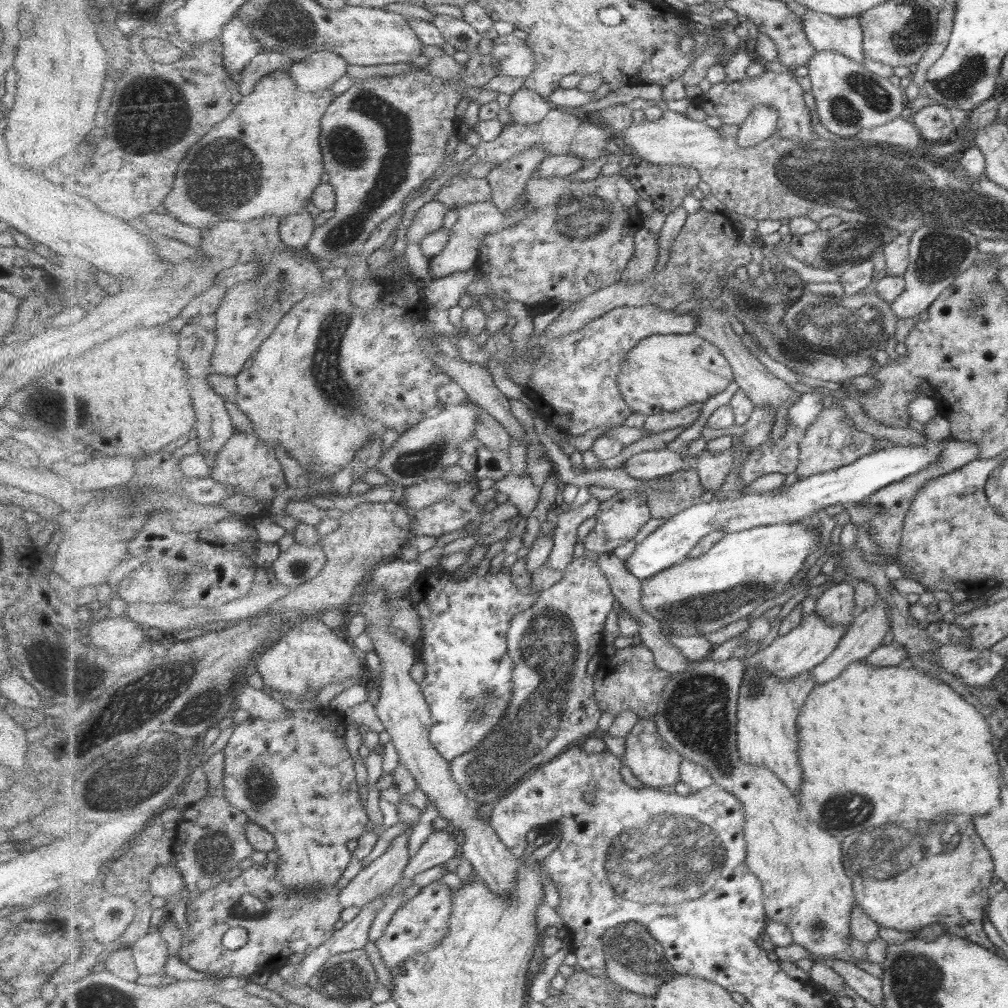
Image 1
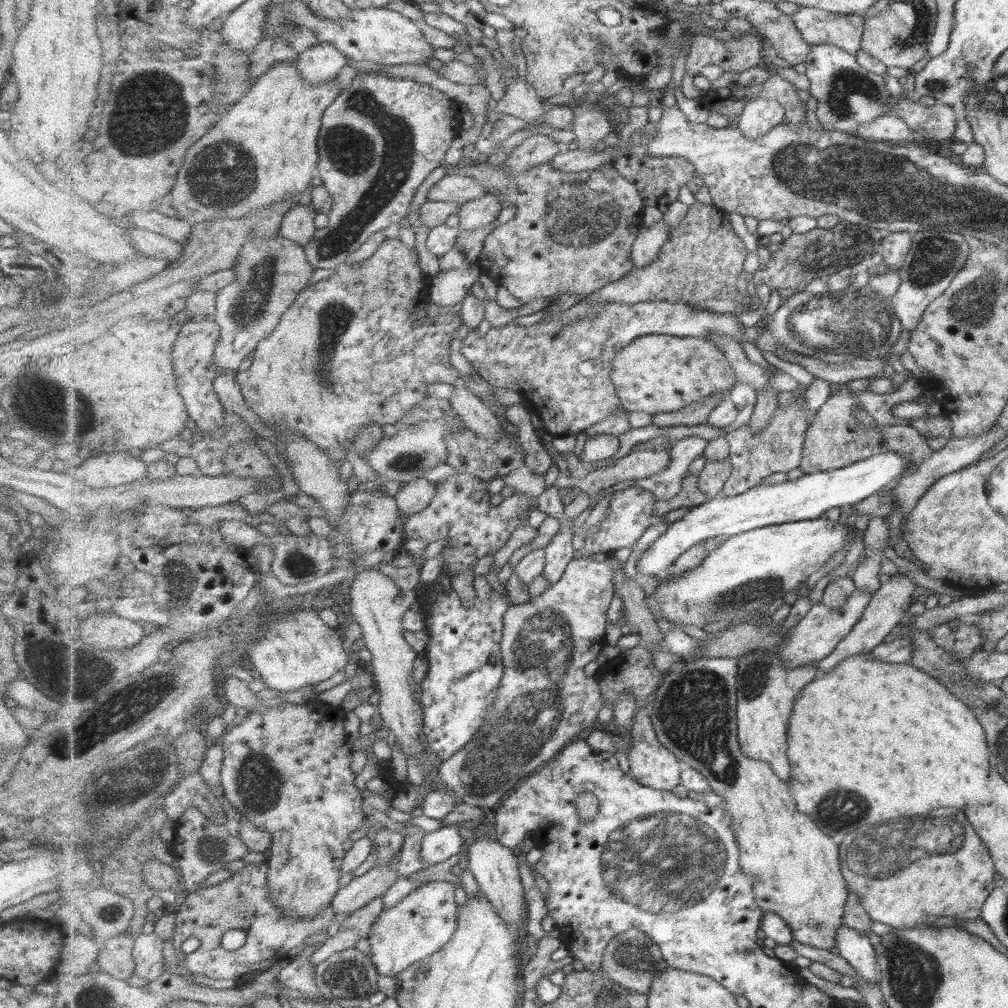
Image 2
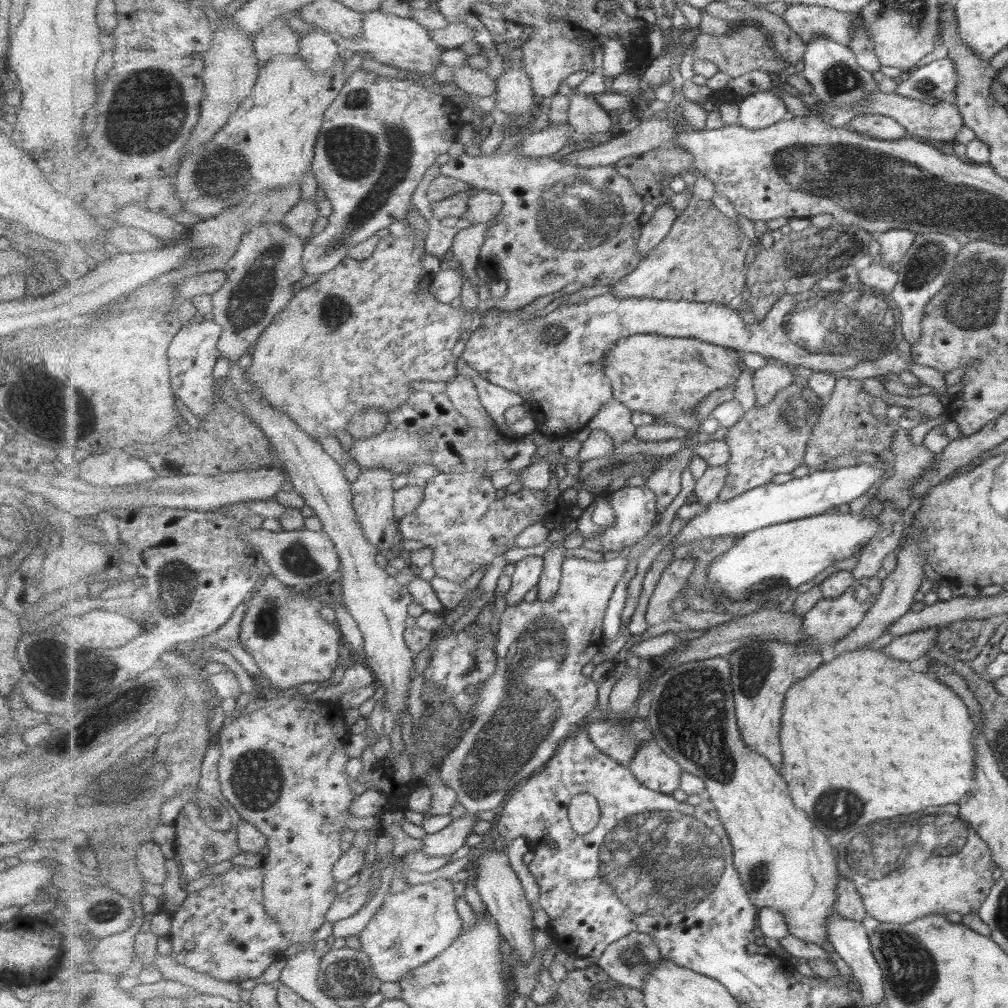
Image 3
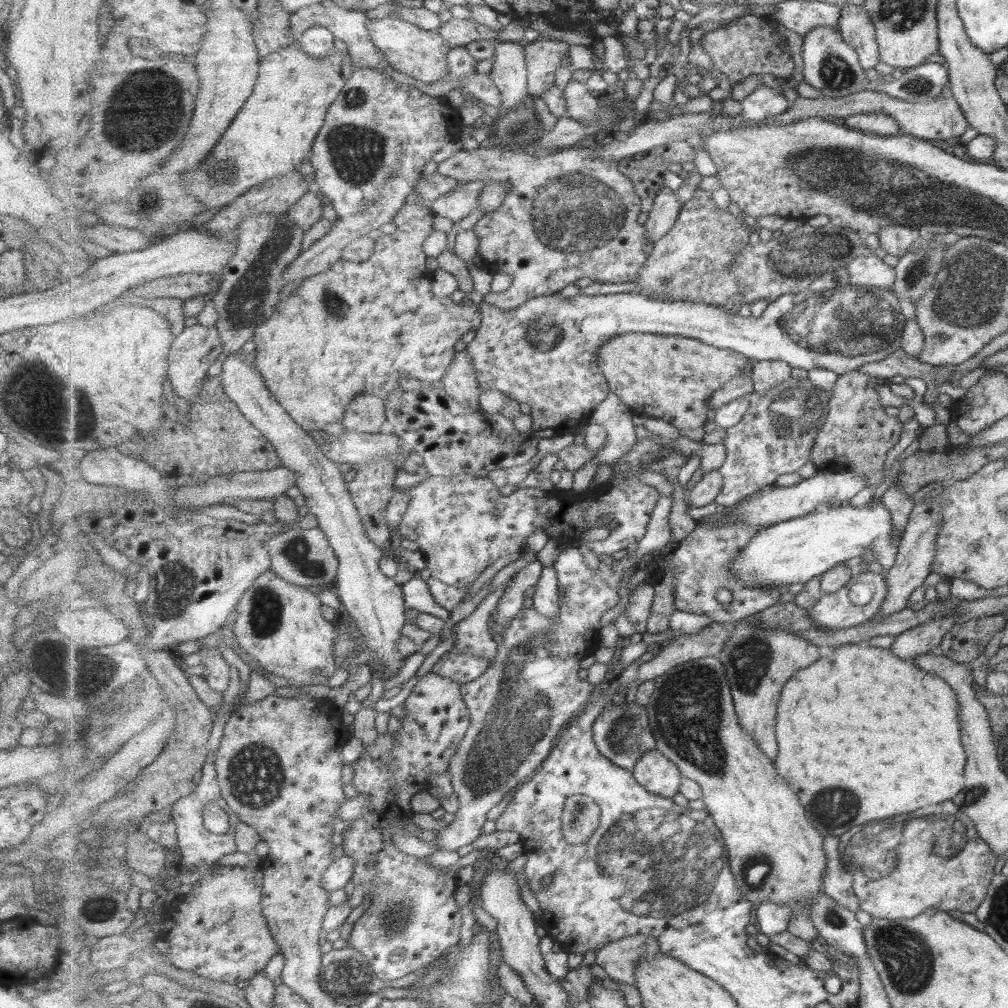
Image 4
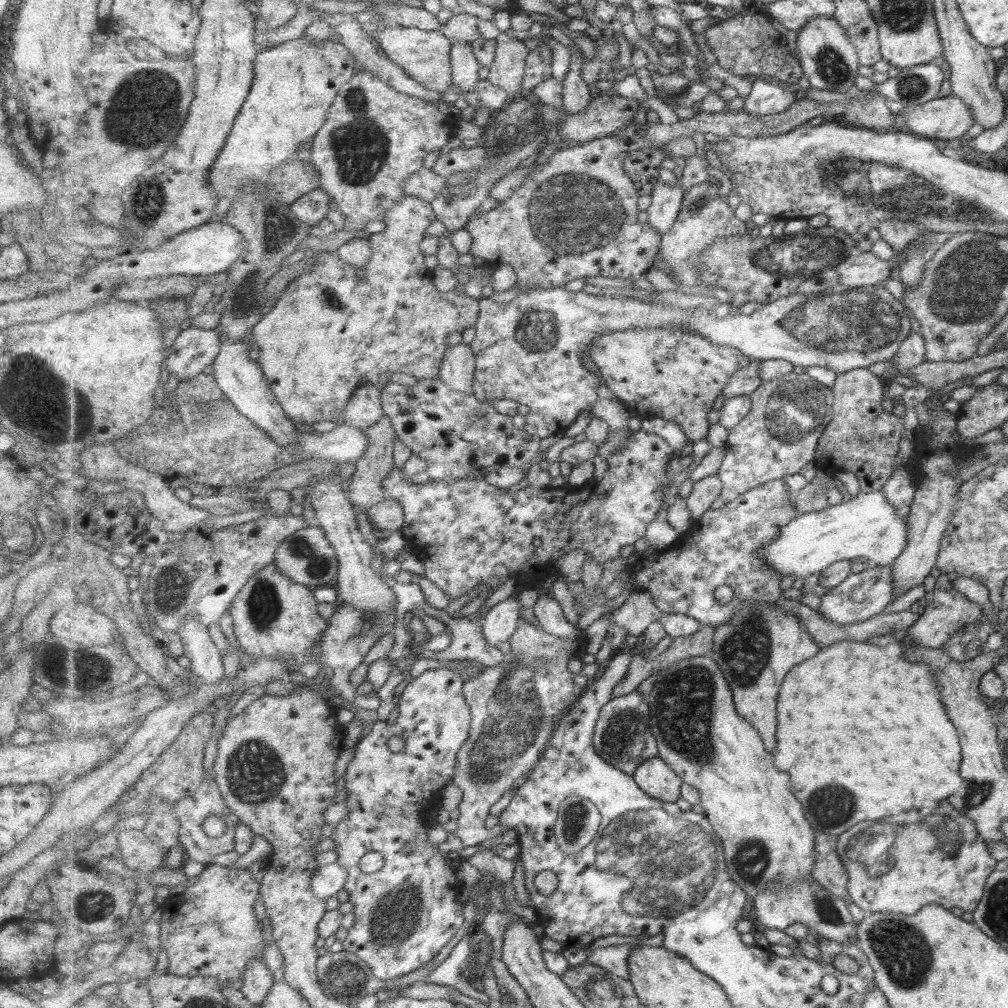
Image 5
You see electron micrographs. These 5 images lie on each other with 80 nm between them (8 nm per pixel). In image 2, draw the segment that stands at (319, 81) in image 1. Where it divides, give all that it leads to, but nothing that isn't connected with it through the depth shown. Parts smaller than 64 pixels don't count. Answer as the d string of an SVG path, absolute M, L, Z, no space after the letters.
M319 41L300 54L296 65L304 79L314 85L335 78L349 58L327 41Z

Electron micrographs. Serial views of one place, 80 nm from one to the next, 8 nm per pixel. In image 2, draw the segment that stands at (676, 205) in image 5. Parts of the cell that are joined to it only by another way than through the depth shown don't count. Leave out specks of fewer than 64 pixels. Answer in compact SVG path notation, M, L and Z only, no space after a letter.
M664 220L651 228L644 227L633 244L632 261L635 269L647 268L647 266L651 266L651 262L655 262L655 258L661 254L663 246L667 242L667 237L670 236L667 231L669 228Z

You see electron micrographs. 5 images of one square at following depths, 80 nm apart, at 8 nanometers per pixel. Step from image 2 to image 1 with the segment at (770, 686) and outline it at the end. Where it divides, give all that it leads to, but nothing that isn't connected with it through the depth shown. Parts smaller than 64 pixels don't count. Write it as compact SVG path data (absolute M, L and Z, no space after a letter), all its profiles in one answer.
M744 657L747 666L745 680L740 690L738 702L738 750L740 757L750 765L765 765L772 770L793 792L801 796L803 788L803 768L799 760L799 732L801 711L809 694L816 688L816 682L811 673L793 680L777 680L777 677L767 674L765 670L755 670L749 666L750 657Z

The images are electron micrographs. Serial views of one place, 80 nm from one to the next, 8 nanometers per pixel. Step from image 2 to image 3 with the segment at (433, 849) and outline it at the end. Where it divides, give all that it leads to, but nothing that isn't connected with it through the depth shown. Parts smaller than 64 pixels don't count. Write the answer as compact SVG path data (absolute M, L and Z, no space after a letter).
M618 556L610 560L585 560L585 558L567 558L561 566L559 592L553 600L521 602L517 606L506 607L501 614L496 646L499 662L497 674L489 678L487 686L481 690L481 700L477 704L477 722L463 734L463 742L448 753L439 766L443 782L453 788L458 802L467 810L458 819L454 819L440 831L423 837L423 852L431 856L450 856L461 846L465 846L467 836L477 824L477 812L492 811L503 804L503 798L519 784L523 778L533 776L533 772L549 762L559 751L560 743L571 737L585 722L598 715L599 685L591 678L583 676L585 664L591 663L593 656L601 653L605 644L604 620L623 574L629 566L629 558Z

